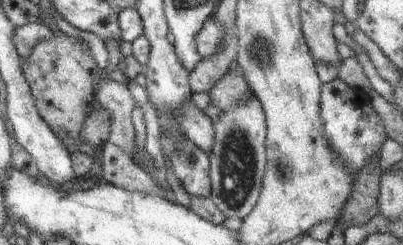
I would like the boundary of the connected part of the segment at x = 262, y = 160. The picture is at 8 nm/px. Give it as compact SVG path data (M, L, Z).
M256 96L219 115L214 123L214 141L208 159L212 182L210 199L225 218L245 218L259 200L266 169L266 116Z

